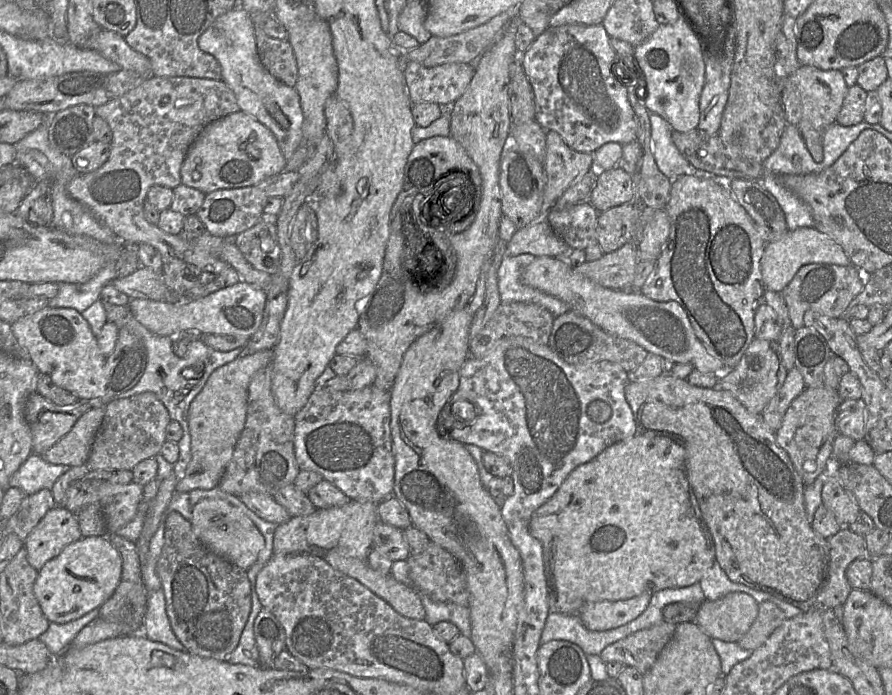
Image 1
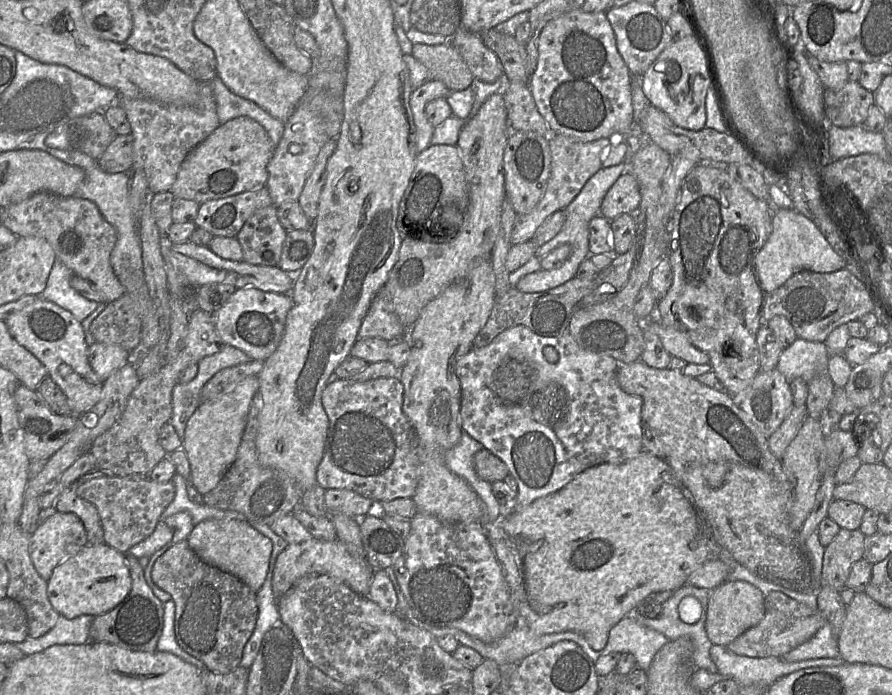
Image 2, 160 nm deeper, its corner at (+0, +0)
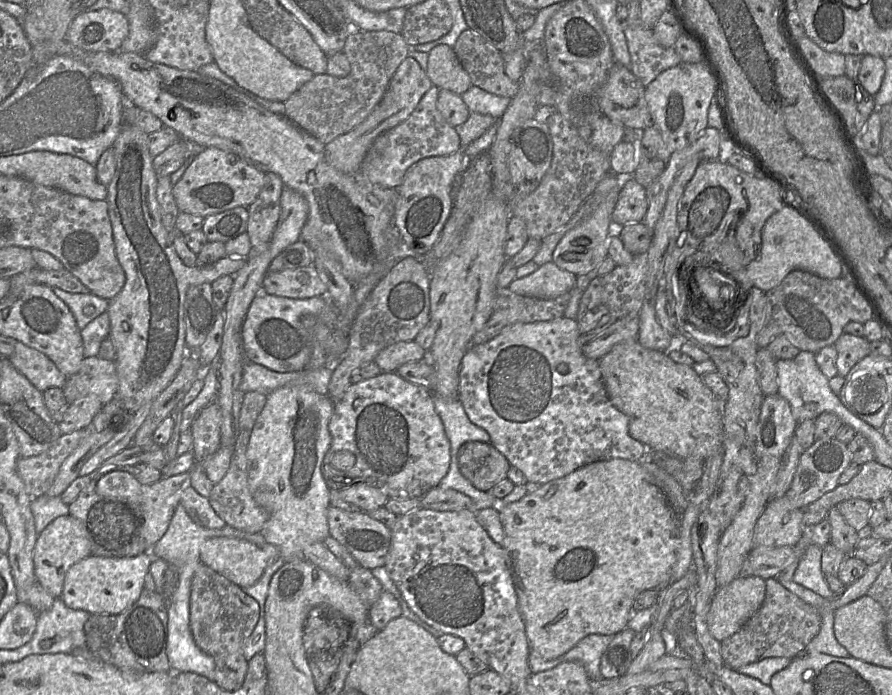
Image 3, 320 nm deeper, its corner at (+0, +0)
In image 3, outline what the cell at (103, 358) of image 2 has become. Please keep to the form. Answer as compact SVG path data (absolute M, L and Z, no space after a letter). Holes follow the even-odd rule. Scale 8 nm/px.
M85 357L79 371L67 379L63 388L68 405L76 399L95 394L104 405L117 395L118 375L113 360Z

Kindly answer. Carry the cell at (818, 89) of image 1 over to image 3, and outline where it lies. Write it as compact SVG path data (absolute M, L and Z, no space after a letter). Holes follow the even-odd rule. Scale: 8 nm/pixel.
M806 35L799 39L799 44L812 68L822 79L845 75L845 55L823 50Z

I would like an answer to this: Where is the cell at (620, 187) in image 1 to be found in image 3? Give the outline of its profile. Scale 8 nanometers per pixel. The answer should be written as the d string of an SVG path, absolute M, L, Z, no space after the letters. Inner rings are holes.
M633 177L622 187L612 213L612 223L642 222L648 210L646 188Z

